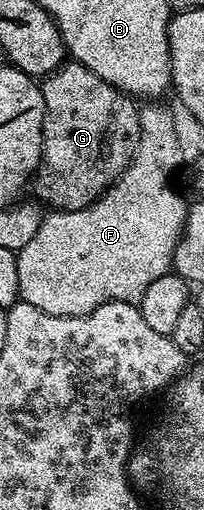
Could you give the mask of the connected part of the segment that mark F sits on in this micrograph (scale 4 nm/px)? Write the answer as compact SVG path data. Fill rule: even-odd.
M146 104L139 109L140 140L136 144L133 160L117 182L90 206L47 213L36 236L32 236L32 240L17 251L20 272L18 296L21 301L52 316L84 316L105 302L141 303L148 284L171 273L174 249L186 223L188 202L174 191L170 183L174 169L182 162L182 146L178 143L174 114L166 106L154 105L158 104Z

